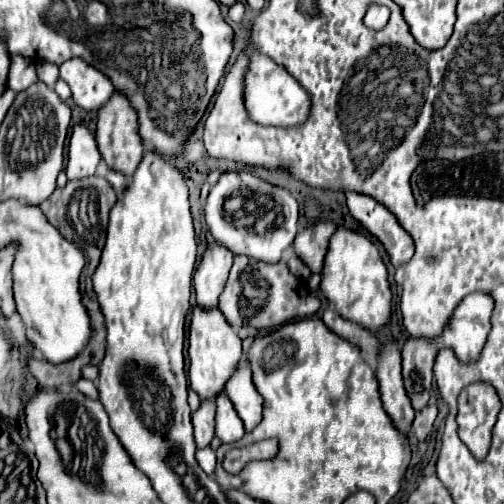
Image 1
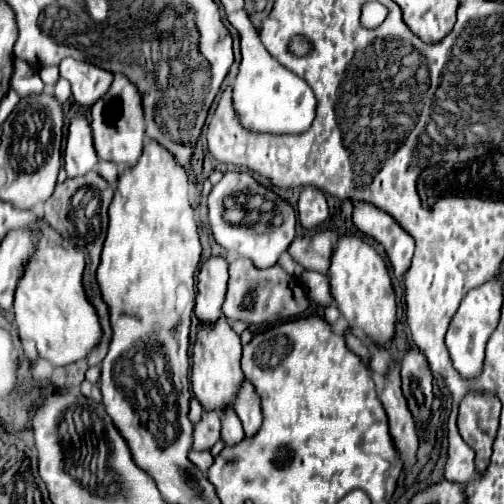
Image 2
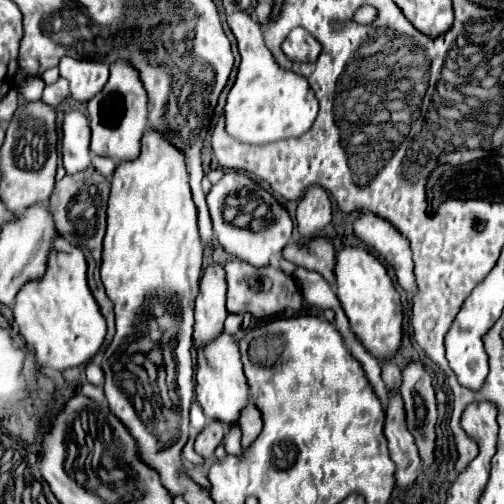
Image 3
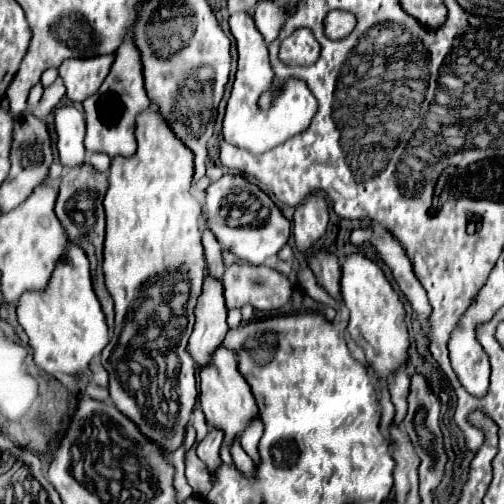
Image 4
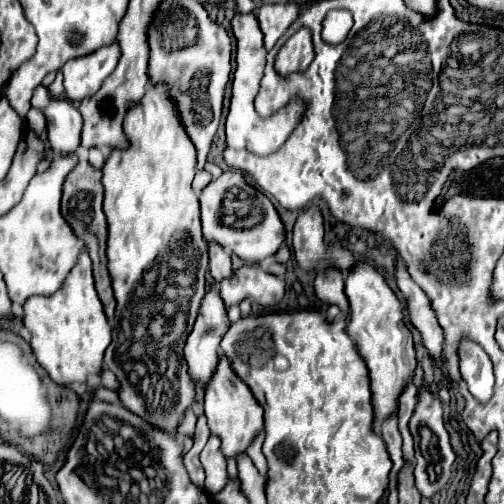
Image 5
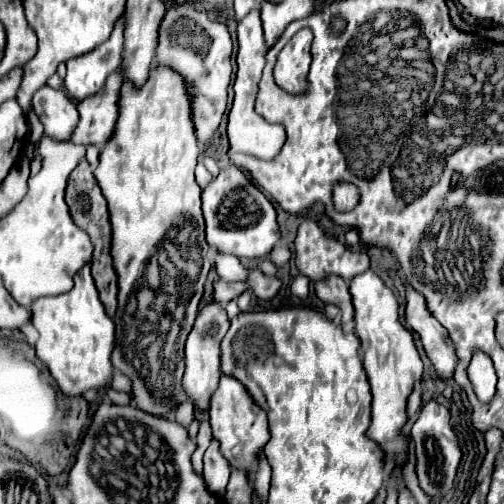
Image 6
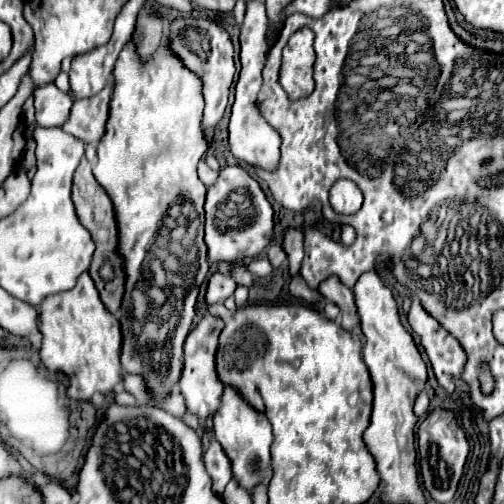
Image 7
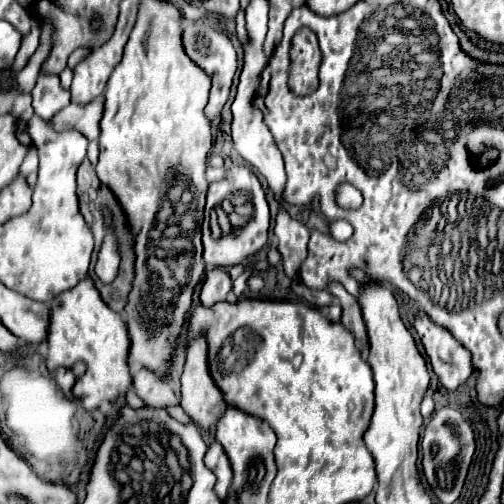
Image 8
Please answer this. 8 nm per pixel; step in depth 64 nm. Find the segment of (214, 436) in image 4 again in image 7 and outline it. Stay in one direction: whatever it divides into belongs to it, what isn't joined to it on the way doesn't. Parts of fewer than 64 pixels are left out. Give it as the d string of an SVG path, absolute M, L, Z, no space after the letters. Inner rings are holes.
M216 440L210 442L210 448L204 452L204 464L206 464L208 474L212 476L212 482L214 482L212 490L220 496L232 478L230 460L228 460L228 456L224 456L220 442L216 442Z

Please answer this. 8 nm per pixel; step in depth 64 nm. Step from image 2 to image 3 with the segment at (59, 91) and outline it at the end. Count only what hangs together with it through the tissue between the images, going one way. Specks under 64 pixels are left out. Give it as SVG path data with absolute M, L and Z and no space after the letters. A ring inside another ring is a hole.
M59 78L56 84L44 88L42 102L48 106L58 106L66 96L68 96L68 82L64 78Z

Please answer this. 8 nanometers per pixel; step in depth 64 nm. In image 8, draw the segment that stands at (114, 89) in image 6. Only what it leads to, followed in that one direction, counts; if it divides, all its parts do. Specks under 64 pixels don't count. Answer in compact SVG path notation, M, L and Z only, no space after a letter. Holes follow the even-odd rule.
M102 98L92 100L86 106L78 104L68 104L68 108L62 108L52 116L50 124L56 128L56 132L64 130L80 130L88 140L98 140L100 136L100 118L102 118Z

